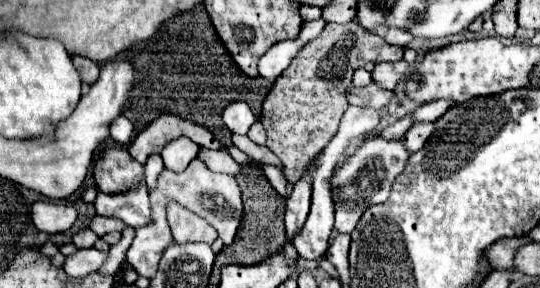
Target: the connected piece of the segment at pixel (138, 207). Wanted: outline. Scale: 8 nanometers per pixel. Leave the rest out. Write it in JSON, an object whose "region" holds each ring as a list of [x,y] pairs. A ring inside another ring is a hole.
{"region":[[[141,178],[141,188],[135,188],[125,196],[109,196],[99,192],[95,200],[95,208],[97,208],[97,214],[121,218],[129,226],[143,226],[145,222],[151,220],[145,178]]]}

